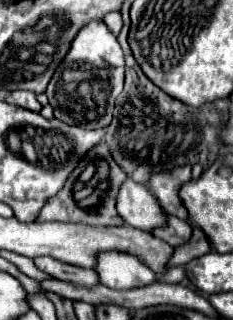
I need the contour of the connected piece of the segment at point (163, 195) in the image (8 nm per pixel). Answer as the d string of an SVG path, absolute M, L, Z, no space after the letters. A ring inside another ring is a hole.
M183 165L183 167L175 167L171 171L161 171L159 175L153 175L151 183L149 183L151 191L155 193L155 197L163 205L163 209L169 215L175 215L187 223L191 223L191 221L189 221L187 207L183 205L183 201L179 197L179 191L189 181L191 181L191 167Z

